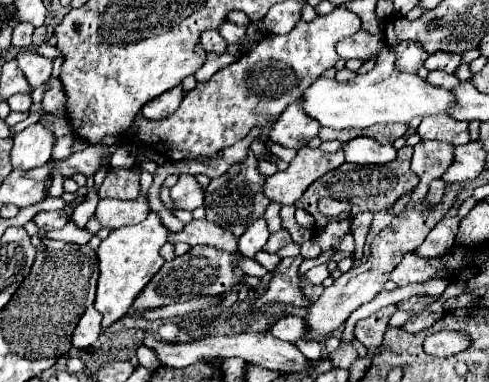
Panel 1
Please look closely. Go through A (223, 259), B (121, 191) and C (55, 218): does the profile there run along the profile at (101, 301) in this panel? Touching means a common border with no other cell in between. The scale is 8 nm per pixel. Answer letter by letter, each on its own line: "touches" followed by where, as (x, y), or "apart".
A: touches (146, 285)
B: apart
C: apart

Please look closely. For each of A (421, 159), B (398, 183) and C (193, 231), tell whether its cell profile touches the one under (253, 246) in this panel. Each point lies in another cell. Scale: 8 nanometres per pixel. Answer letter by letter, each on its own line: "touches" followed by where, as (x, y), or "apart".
A: apart
B: apart
C: touches (238, 246)

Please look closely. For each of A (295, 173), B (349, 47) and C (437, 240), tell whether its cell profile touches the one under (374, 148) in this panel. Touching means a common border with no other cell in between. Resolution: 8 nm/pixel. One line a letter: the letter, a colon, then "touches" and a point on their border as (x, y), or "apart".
A: touches (343, 154)
B: apart
C: apart

